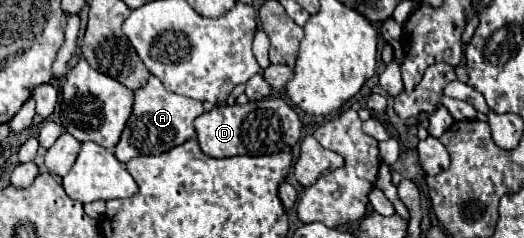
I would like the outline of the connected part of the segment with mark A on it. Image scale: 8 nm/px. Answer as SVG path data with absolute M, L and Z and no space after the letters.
M155 76L149 78L147 86L139 88L135 92L135 104L133 104L133 114L123 130L123 136L119 144L115 146L115 156L119 162L127 164L135 156L157 156L163 154L195 136L193 120L203 114L203 104L199 100L179 96L175 92L165 90L161 80Z

